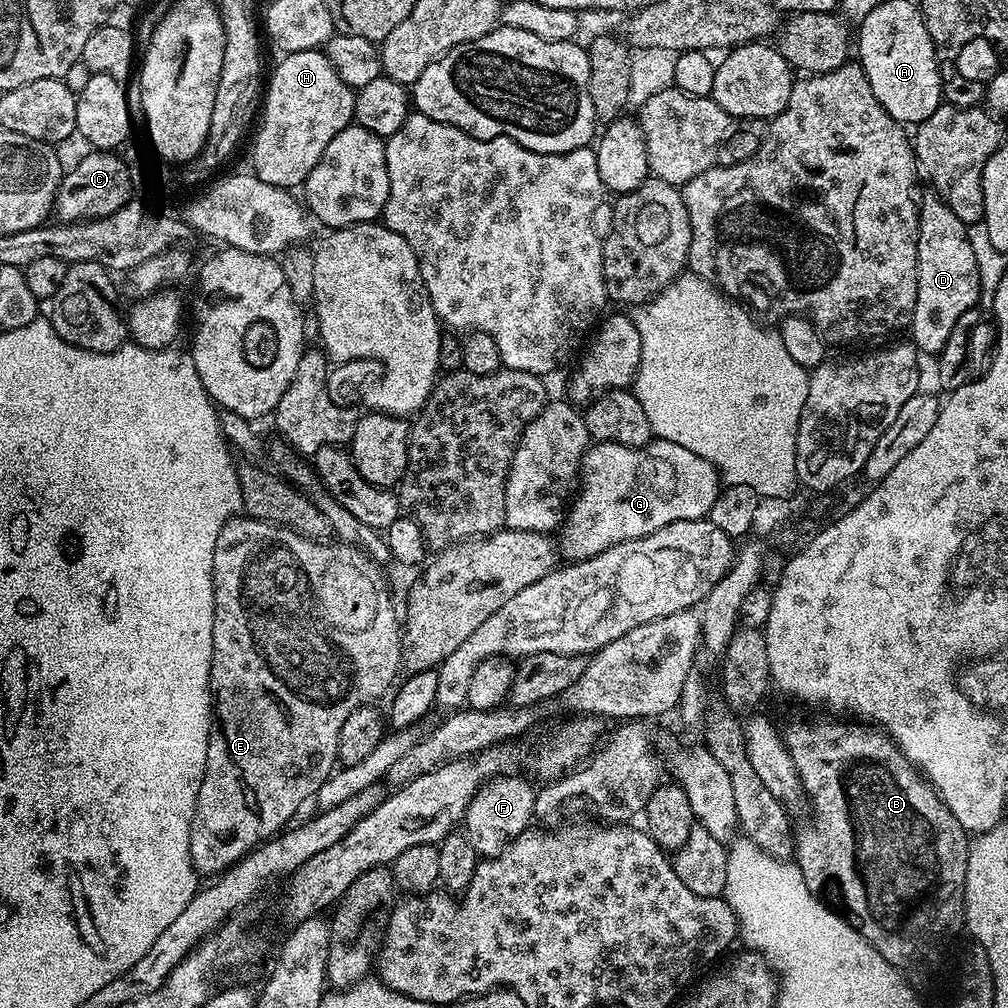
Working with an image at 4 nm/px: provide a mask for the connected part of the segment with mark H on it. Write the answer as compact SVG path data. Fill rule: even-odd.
M323 51L289 52L279 57L272 77L267 77L266 91L262 96L262 111L258 116L258 127L255 129L256 141L252 144L251 171L262 182L270 182L270 186L278 186L296 190L303 185L304 180L318 166L318 158L322 158L322 150L330 146L334 134L353 123L356 115L355 91L334 70Z

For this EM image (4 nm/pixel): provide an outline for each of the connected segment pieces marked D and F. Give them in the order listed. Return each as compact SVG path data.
M929 194L925 200L923 197L919 201L918 207L918 294L910 325L910 340L921 353L938 354L946 346L954 322L980 304L978 262L974 262L974 250L970 246L969 225L964 224L944 200Z
M517 774L497 776L476 793L462 821L463 831L474 846L477 857L496 856L515 836L527 832L534 820L537 789Z

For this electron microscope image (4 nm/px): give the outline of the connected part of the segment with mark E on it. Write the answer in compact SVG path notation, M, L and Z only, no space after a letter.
M233 518L226 526L222 526L222 534L218 534L218 542L214 546L214 646L210 666L214 723L206 746L206 770L202 786L198 790L198 802L190 826L190 858L200 874L219 874L235 864L257 845L275 837L289 823L287 820L307 800L309 803L315 797L317 790L328 781L330 773L337 767L336 751L342 722L350 718L354 709L364 704L372 704L384 691L387 693L397 683L396 671L399 673L402 668L402 620L399 615L396 617L392 596L384 585L384 576L380 573L383 571L376 561L369 559L361 549L350 544L317 542L301 536L289 527L279 527L251 518L240 519Z

